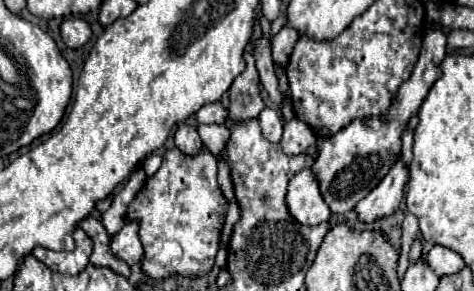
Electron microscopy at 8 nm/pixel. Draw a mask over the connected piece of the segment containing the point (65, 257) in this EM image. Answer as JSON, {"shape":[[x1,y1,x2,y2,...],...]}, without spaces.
{"shape":[[83,229,73,231,73,241,75,241,75,251,51,251,45,247,35,247,33,255,53,271,77,275,89,263,89,257,93,251,93,241,89,239,89,235]]}

